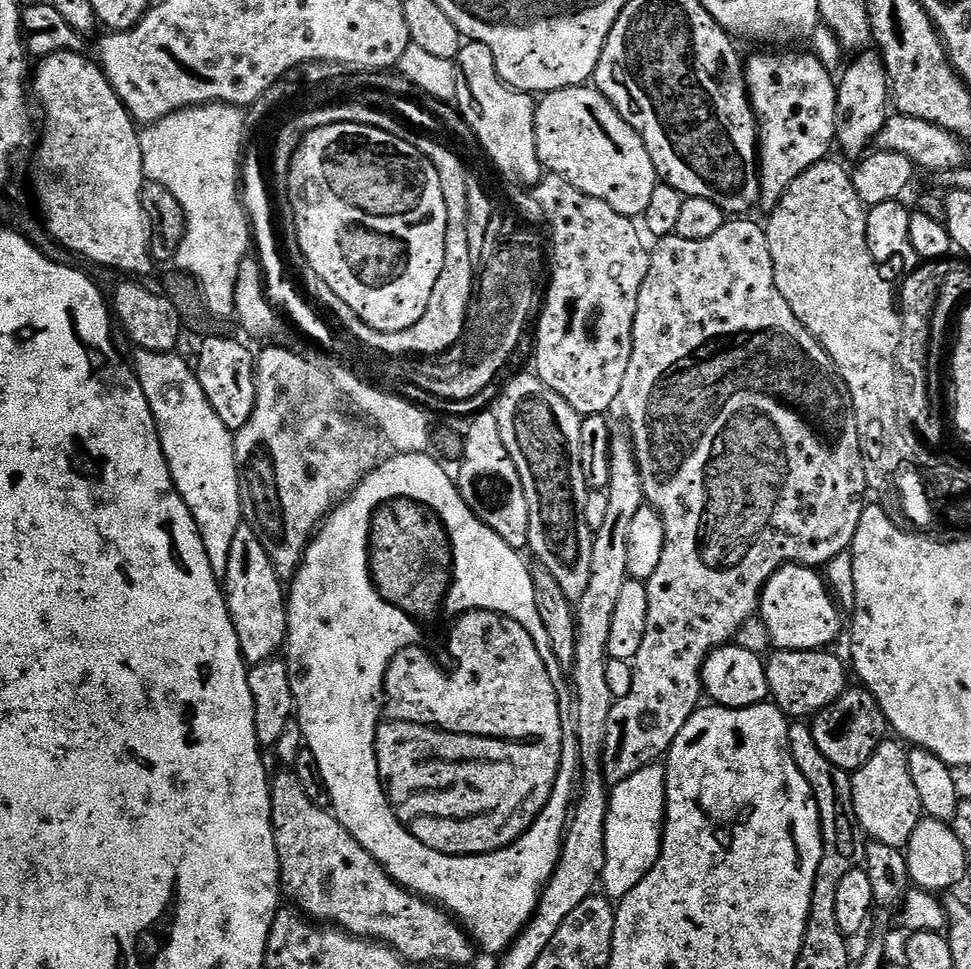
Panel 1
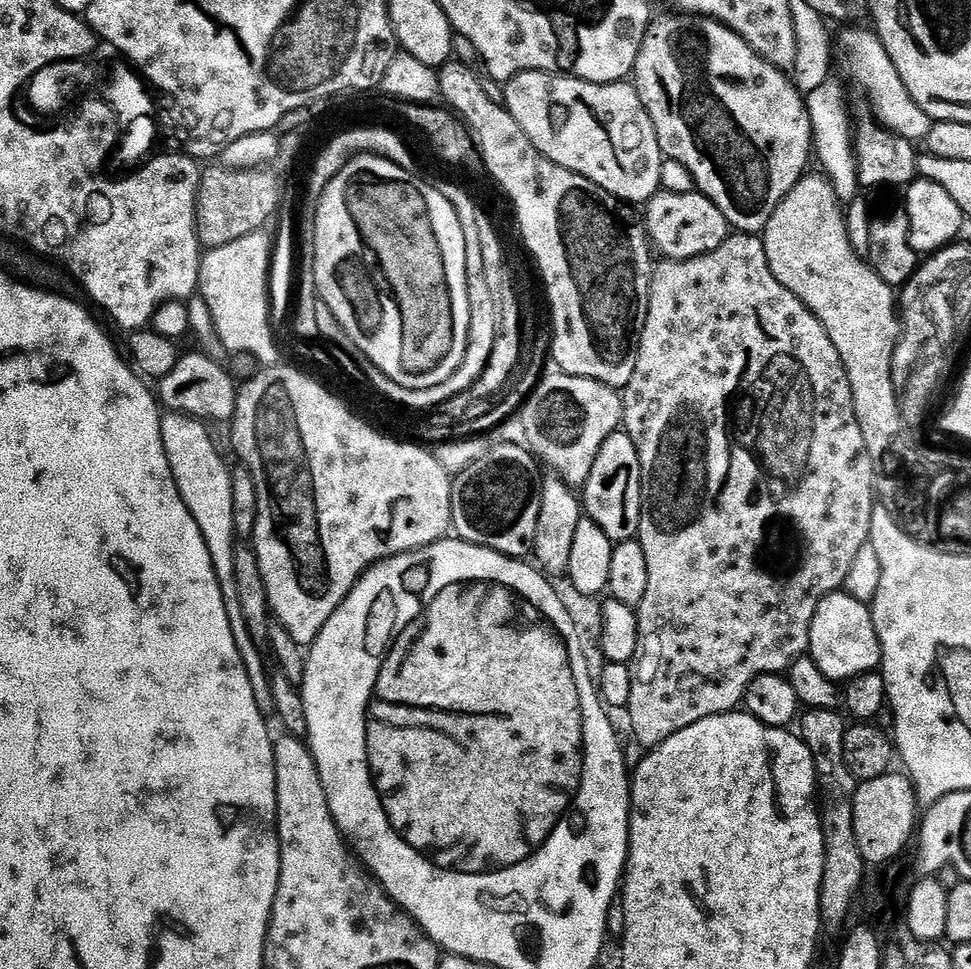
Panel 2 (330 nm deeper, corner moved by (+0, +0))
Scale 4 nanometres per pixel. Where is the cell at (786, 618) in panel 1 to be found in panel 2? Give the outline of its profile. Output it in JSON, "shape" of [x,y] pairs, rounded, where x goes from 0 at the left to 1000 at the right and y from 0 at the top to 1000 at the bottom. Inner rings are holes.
{"shape":[[[869,609],[849,615],[834,642],[832,673],[842,691],[858,704],[872,704],[903,692],[906,689],[906,664],[900,650],[897,626]]]}

